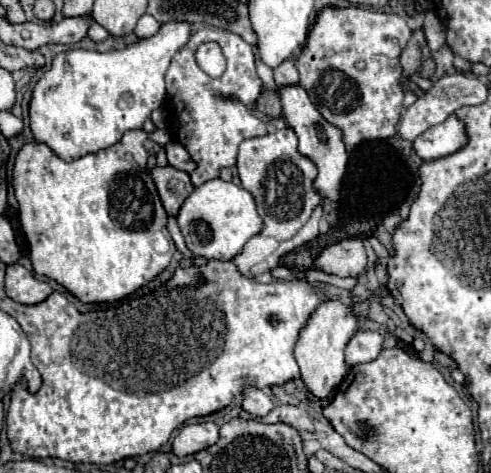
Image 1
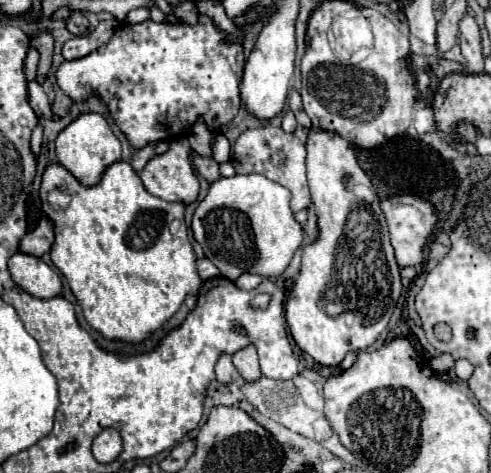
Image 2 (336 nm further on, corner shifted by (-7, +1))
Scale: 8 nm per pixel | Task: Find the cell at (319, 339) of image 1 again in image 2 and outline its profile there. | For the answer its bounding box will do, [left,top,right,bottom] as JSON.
[286,128,402,366]

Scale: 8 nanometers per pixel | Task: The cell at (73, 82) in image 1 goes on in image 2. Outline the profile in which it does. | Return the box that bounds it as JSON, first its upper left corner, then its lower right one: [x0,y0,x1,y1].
[56,114,120,186]

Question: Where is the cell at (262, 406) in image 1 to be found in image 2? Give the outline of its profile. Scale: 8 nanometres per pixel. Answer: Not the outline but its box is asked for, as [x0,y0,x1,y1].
[234,344,262,380]

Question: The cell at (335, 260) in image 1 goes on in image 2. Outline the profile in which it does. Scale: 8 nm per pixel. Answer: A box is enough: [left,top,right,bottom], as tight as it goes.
[380,194,438,268]

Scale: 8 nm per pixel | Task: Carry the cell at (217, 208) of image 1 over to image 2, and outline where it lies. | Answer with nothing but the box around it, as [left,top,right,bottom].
[190,174,306,280]

